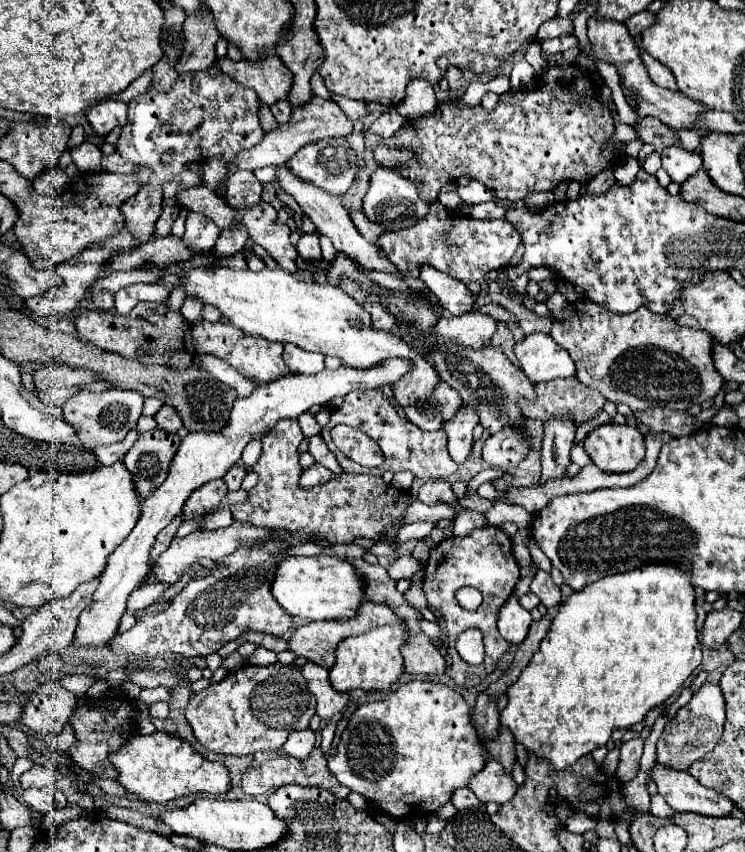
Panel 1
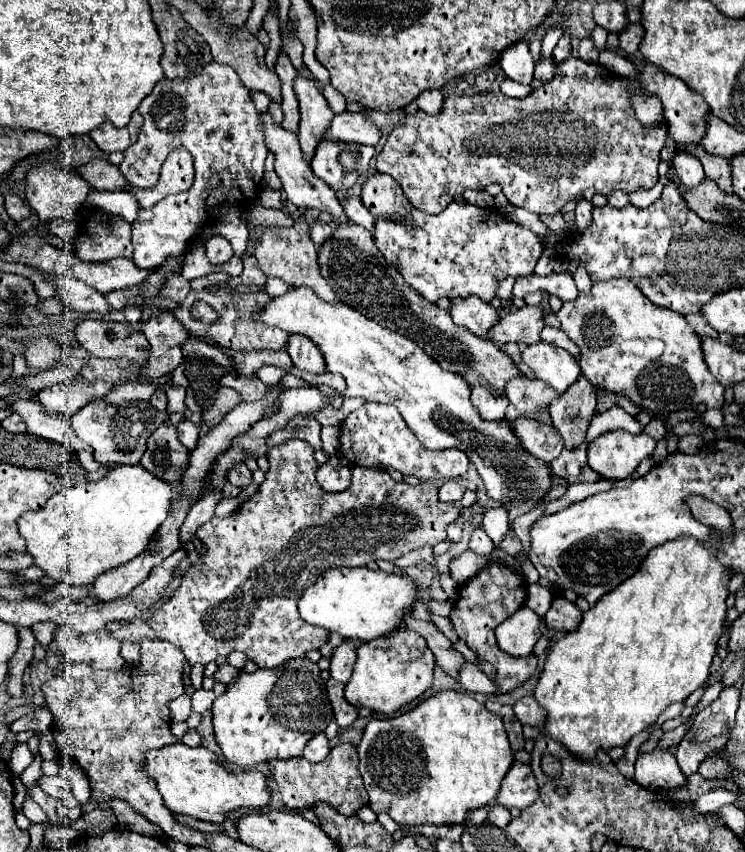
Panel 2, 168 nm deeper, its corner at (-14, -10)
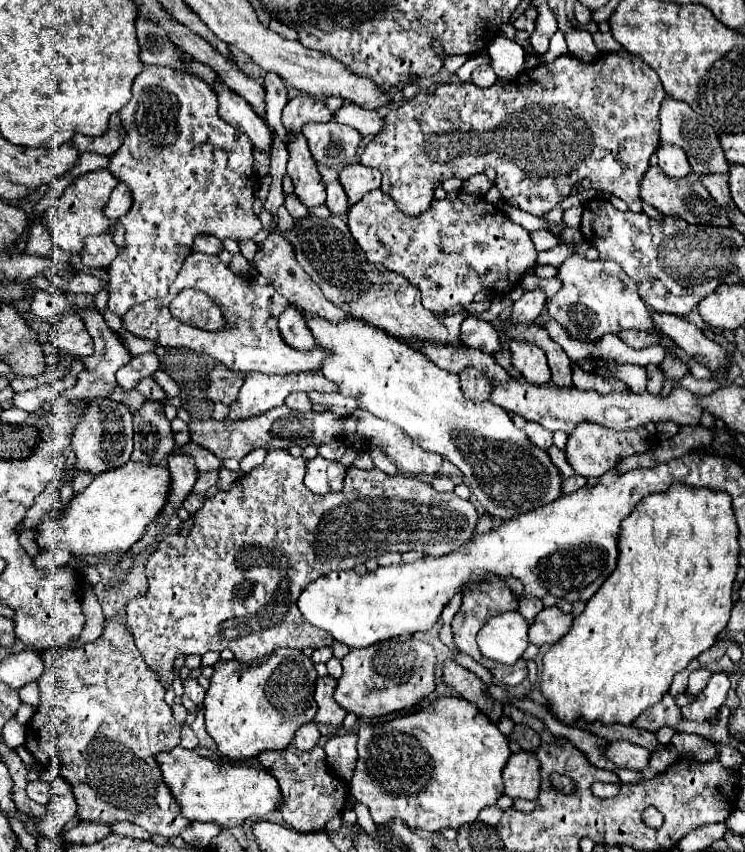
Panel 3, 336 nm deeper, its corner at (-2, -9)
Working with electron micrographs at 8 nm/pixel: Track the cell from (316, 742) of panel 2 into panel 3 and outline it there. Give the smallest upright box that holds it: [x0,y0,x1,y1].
[292,722,322,750]

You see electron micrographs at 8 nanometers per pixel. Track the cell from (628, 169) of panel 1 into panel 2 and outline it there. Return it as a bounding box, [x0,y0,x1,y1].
[630,183,663,207]

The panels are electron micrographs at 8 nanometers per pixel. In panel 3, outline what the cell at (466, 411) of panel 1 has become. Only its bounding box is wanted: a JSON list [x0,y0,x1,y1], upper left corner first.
[460,368,492,402]

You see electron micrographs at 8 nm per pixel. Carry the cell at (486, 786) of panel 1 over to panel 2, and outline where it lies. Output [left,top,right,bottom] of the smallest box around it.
[496,763,538,809]

